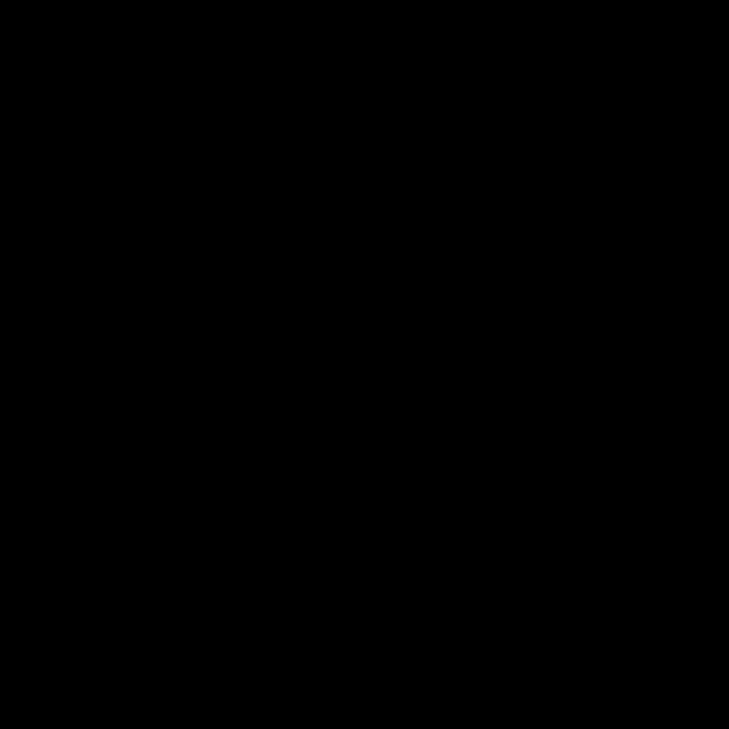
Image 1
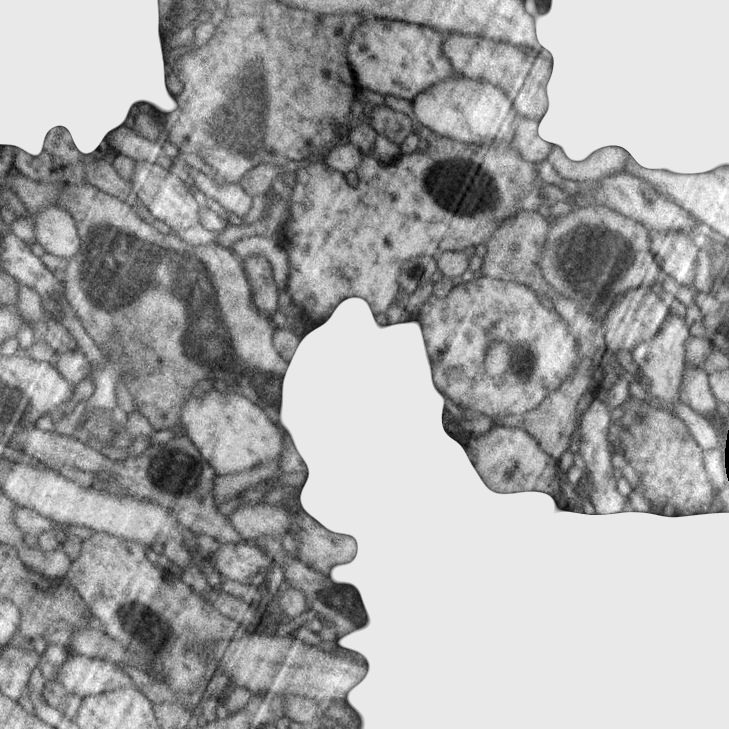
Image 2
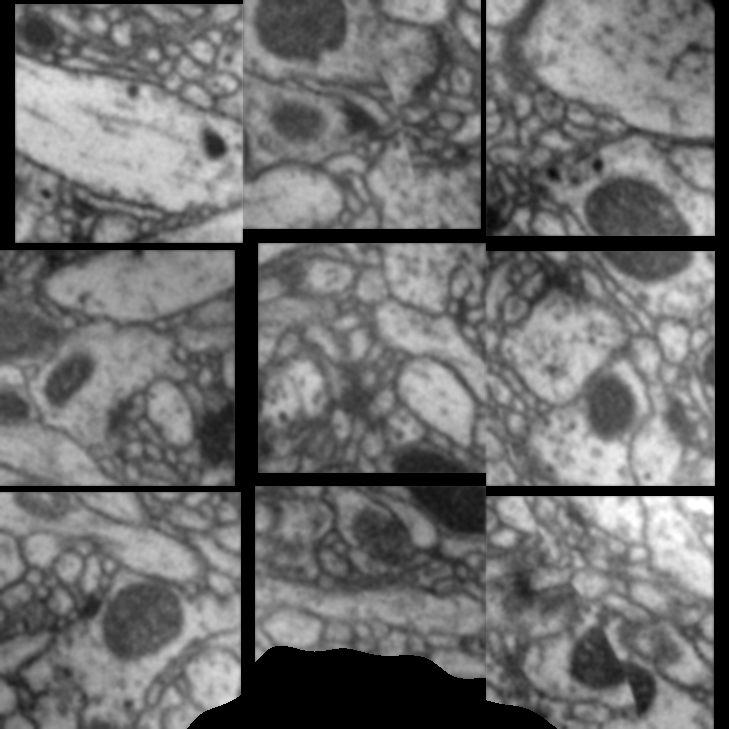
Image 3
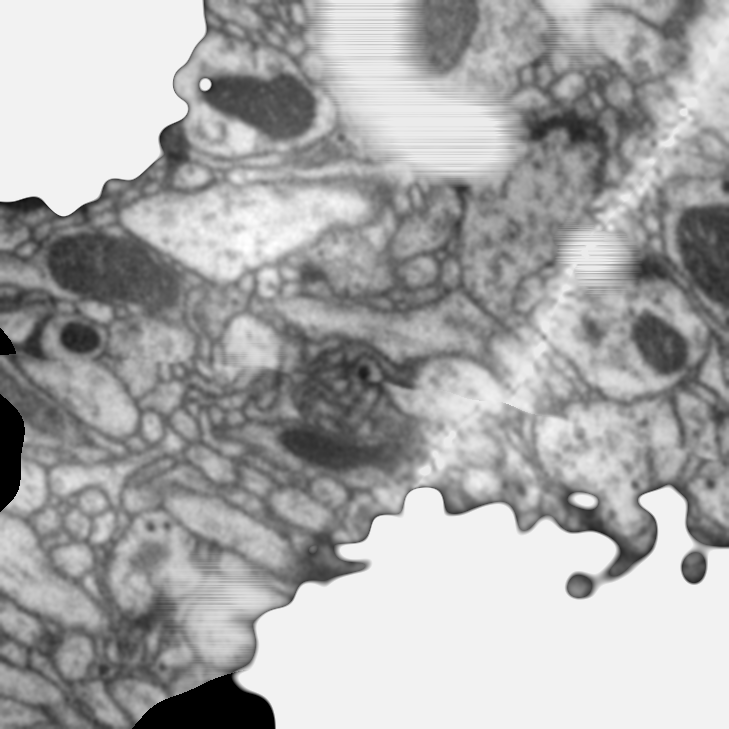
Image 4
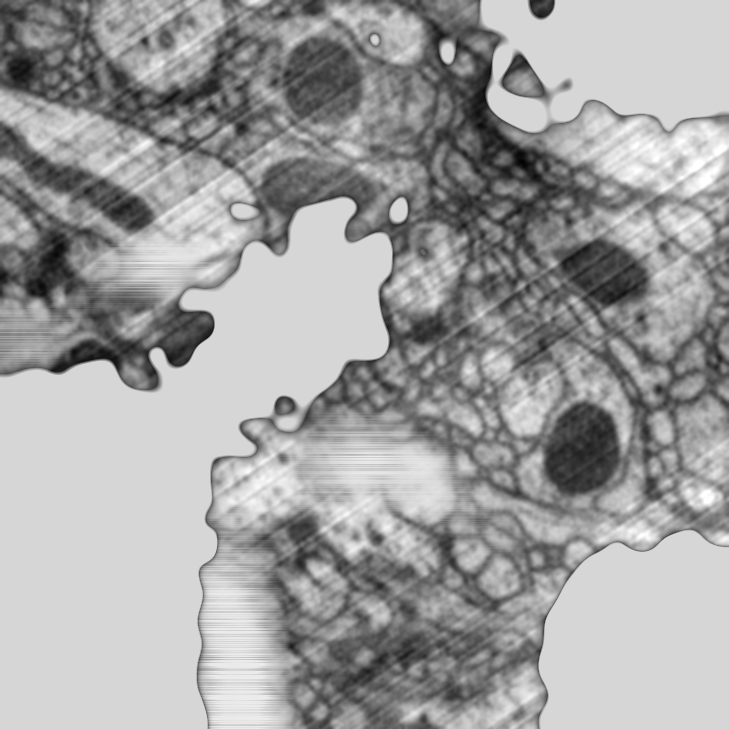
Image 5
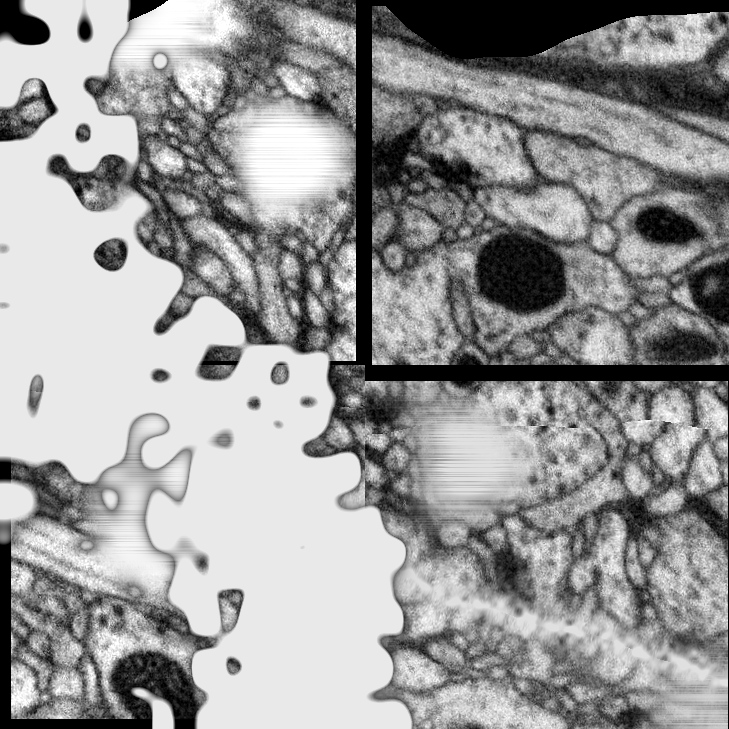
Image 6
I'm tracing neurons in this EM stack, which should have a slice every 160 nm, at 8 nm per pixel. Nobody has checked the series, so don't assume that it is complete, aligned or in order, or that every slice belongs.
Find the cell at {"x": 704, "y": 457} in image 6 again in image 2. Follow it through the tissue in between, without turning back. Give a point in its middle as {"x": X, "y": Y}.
{"x": 695, "y": 391}

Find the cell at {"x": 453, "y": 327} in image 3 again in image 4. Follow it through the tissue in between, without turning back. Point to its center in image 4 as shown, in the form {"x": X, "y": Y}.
{"x": 456, "y": 325}

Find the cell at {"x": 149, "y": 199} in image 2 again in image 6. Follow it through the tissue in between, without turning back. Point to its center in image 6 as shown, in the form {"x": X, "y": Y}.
{"x": 215, "y": 272}

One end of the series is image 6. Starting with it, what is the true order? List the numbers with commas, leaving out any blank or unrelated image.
6, 2, 4, 3, 5

